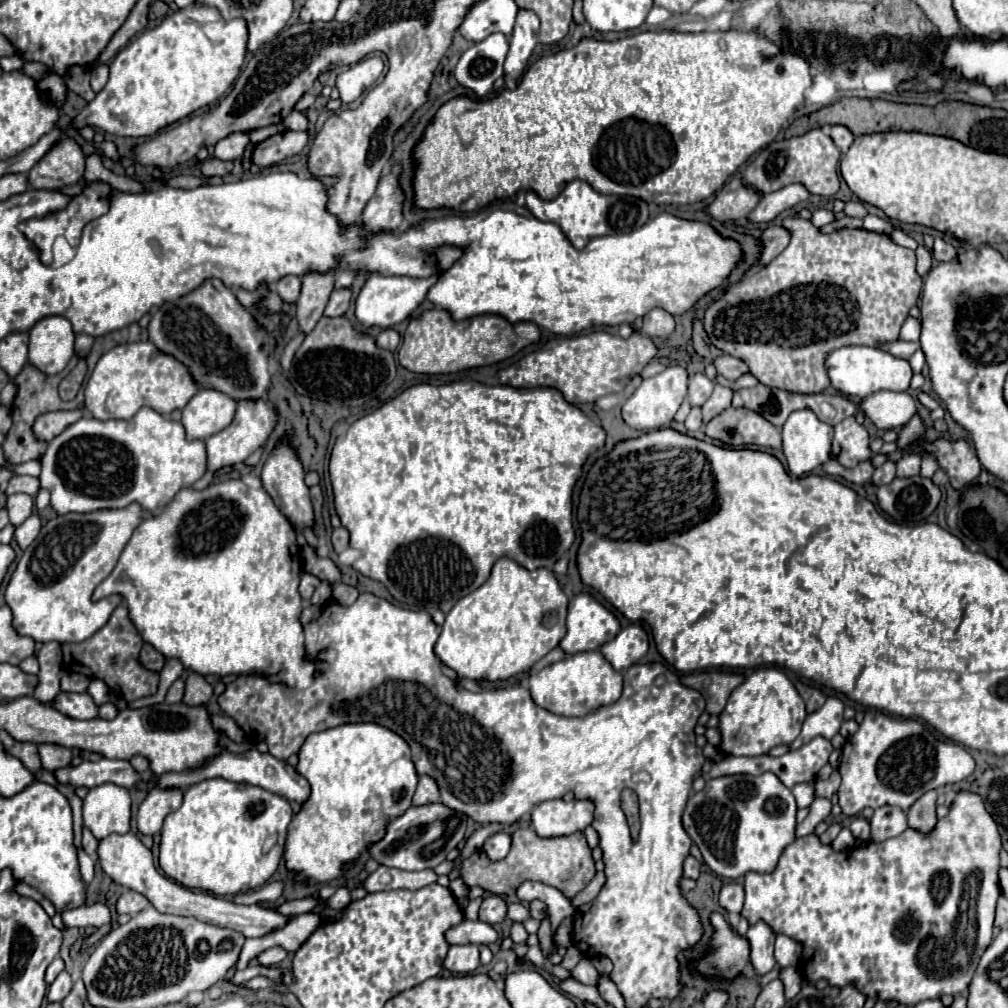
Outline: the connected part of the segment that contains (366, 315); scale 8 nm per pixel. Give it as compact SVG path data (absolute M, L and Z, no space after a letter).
M372 273L366 285L362 287L360 295L356 297L356 317L366 325L378 325L378 327L394 327L396 323L408 319L420 303L428 295L428 287L436 283L436 275L430 277L404 277L404 275L382 275Z

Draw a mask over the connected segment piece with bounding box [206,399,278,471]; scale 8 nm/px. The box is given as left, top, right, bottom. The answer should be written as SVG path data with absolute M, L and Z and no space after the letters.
M242 399L238 403L234 421L226 429L222 429L220 433L206 439L208 469L216 471L216 469L220 469L224 465L246 461L260 445L266 443L266 439L270 437L270 433L276 427L276 423L278 423L278 411L266 399Z

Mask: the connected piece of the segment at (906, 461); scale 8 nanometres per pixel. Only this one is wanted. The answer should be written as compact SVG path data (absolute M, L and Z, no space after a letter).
M906 455L896 465L898 477L914 477L914 475L918 475L918 471L920 471L920 457L916 457L916 455Z

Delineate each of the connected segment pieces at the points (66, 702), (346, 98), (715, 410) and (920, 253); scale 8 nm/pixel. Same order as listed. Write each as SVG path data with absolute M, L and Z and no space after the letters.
M60 693L52 705L72 719L94 719L98 715L98 705L88 693Z
M366 57L350 69L342 71L336 79L336 87L340 91L342 103L356 101L382 73L384 61L380 57Z
M716 385L714 387L714 393L708 397L708 401L702 405L702 417L704 417L704 423L708 423L714 415L718 415L720 411L728 409L730 407L730 401L732 401L732 389L730 387L724 387L724 385Z
M920 245L916 249L916 257L918 257L918 275L924 277L930 271L930 267L932 267L932 255L930 255L930 251L924 245Z

